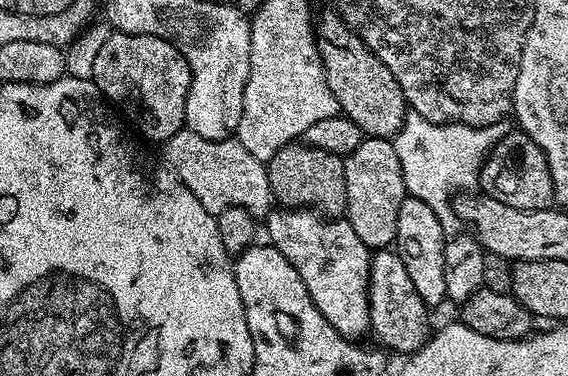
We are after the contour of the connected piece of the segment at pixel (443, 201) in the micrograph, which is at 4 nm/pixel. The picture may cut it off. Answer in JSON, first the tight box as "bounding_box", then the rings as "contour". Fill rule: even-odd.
{"bounding_box":[391,113,506,220],"contour":[[[406,113],[405,123],[391,139],[395,156],[399,156],[399,168],[403,168],[406,195],[423,200],[442,220],[448,219],[448,214],[455,210],[455,195],[472,191],[469,189],[478,185],[481,163],[506,134],[505,125],[499,121],[490,126],[462,126],[460,122],[432,122],[418,114]]]}

